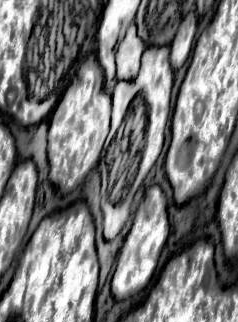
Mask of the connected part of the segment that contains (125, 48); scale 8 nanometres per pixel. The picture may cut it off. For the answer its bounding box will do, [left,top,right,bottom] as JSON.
[115,26,145,80]

